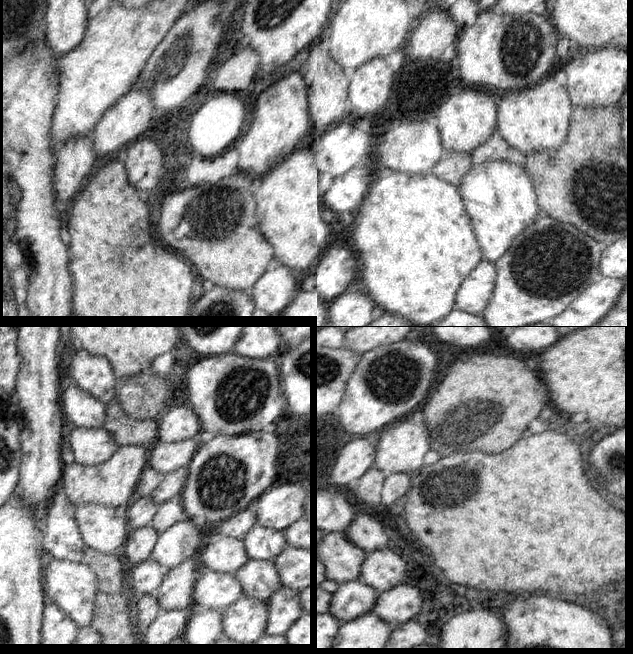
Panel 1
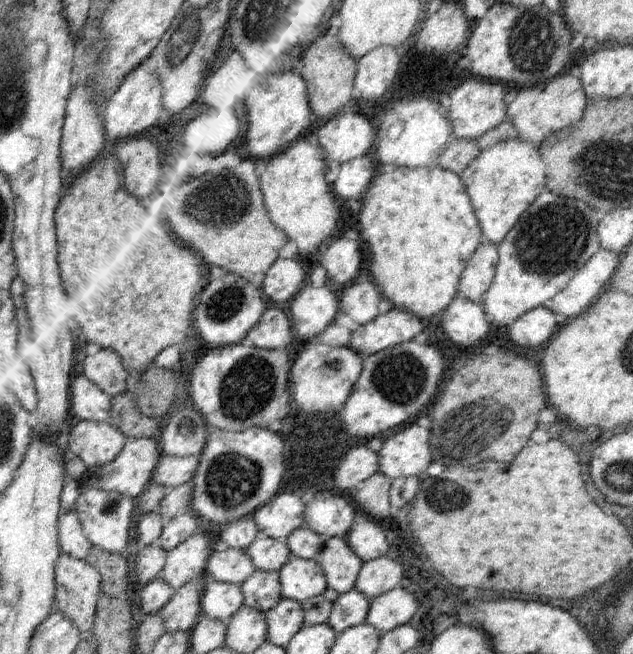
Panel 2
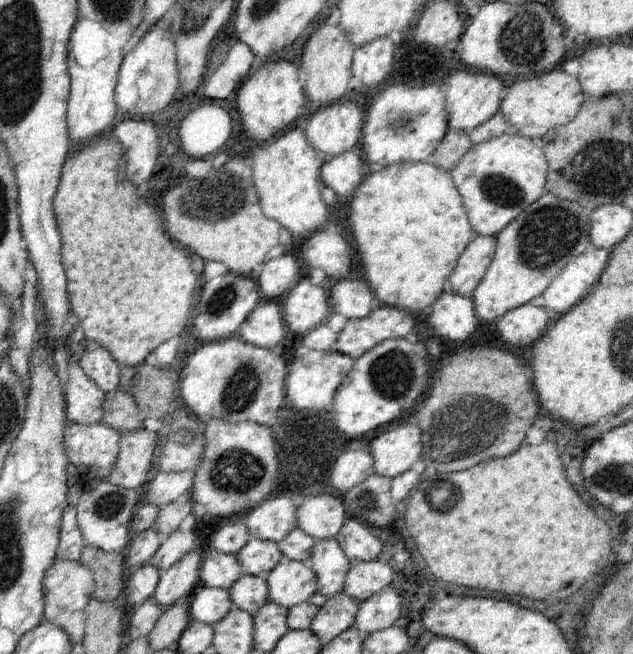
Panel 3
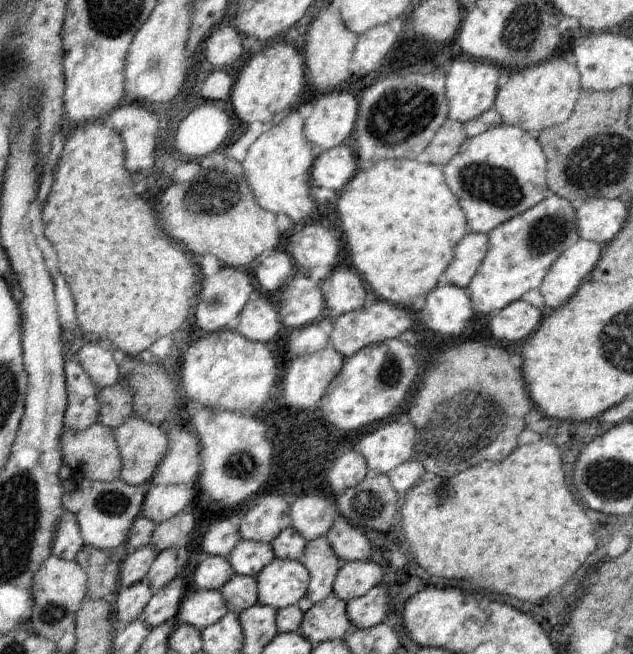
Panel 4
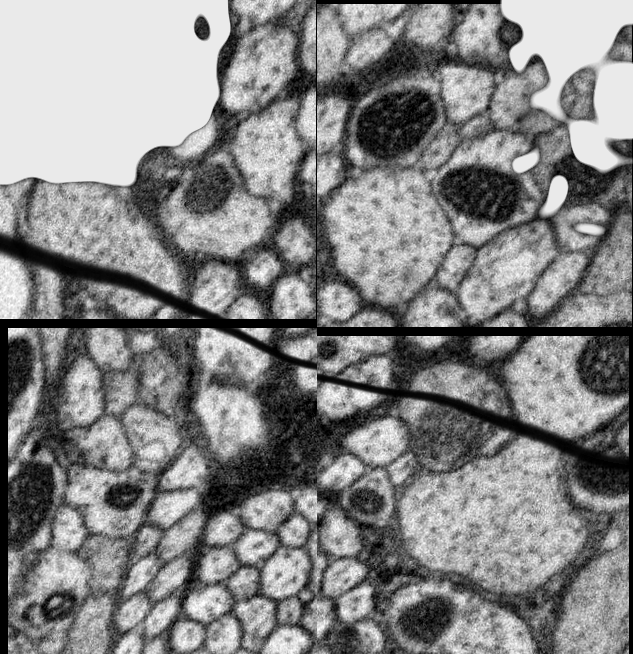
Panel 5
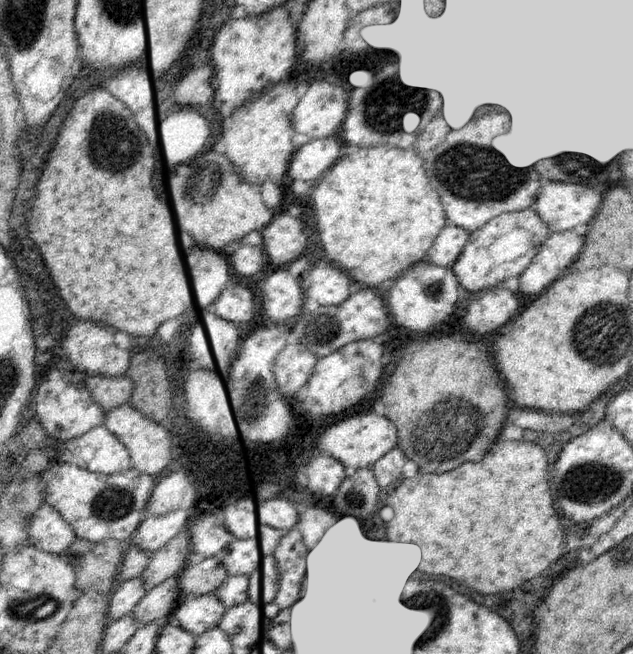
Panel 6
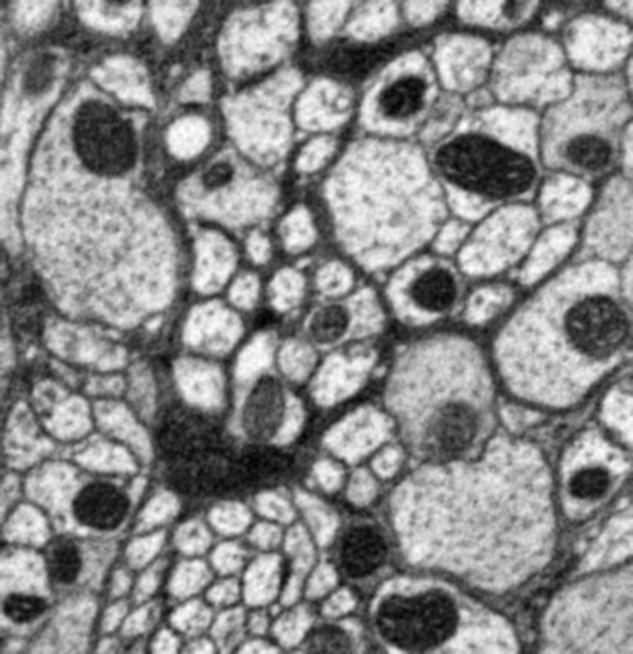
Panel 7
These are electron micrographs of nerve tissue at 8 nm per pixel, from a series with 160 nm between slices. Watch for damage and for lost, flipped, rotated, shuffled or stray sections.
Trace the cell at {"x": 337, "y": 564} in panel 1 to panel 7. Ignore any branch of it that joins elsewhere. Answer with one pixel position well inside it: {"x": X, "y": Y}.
{"x": 298, "y": 550}

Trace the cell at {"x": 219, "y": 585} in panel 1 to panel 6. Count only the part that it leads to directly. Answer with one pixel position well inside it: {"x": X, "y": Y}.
{"x": 201, "y": 615}

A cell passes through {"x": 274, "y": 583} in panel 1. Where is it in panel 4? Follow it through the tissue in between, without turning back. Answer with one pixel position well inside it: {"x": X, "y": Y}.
{"x": 241, "y": 594}

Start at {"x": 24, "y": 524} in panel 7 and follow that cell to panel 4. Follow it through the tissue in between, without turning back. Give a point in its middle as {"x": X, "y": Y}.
{"x": 68, "y": 541}

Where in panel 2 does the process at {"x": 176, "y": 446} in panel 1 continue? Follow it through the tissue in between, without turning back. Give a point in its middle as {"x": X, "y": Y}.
{"x": 172, "y": 472}

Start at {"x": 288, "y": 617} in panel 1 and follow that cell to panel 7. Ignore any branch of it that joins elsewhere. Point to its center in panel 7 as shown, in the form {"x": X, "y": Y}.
{"x": 229, "y": 630}

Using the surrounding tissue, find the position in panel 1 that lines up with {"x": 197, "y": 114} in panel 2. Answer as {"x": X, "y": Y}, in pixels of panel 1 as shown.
{"x": 203, "y": 99}

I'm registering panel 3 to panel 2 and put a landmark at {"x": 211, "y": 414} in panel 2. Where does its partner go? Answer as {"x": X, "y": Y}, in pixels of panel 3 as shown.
{"x": 208, "y": 418}

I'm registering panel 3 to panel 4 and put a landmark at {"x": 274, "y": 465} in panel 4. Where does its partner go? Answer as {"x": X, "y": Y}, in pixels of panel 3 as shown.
{"x": 274, "y": 465}

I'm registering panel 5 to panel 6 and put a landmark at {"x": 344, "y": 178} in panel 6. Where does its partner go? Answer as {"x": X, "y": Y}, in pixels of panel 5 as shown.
{"x": 347, "y": 190}

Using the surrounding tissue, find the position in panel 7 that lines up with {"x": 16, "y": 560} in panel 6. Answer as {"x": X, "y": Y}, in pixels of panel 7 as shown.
{"x": 10, "y": 561}

